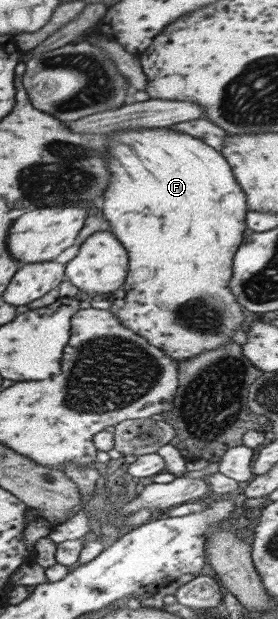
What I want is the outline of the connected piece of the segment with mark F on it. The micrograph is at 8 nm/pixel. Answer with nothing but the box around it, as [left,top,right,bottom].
[102,127,248,363]

